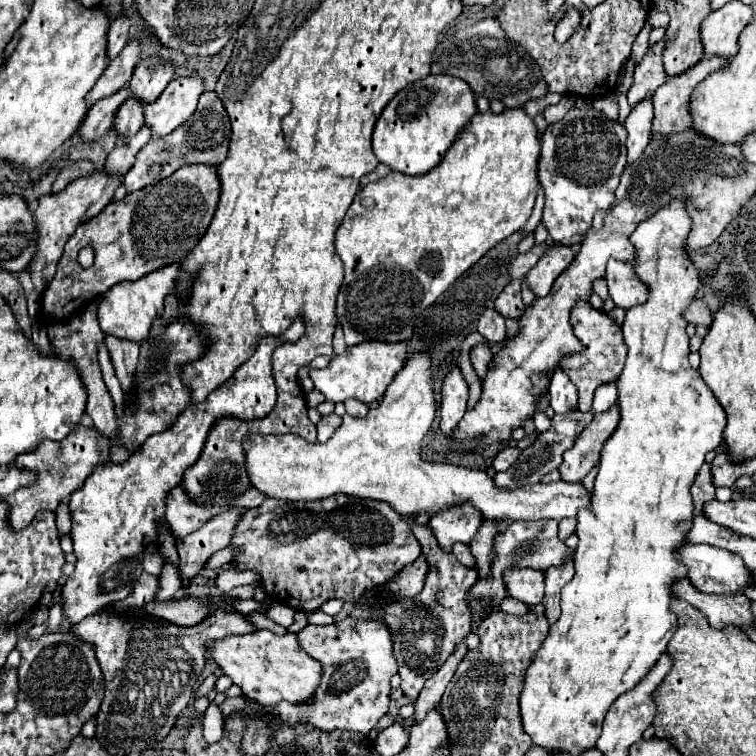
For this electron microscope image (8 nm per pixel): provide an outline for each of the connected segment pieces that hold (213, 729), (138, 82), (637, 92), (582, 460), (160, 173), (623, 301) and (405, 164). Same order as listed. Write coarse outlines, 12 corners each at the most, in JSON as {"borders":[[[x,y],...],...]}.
{"borders":[[[214,701],[204,713],[204,739],[216,743],[220,739],[222,719]],[[140,61],[130,79],[130,97],[156,101],[174,79],[170,63]],[[664,41],[650,47],[626,93],[636,107],[666,81]],[[616,405],[594,415],[558,467],[580,483],[598,465],[602,443],[616,429]],[[204,91],[194,115],[148,141],[124,177],[128,193],[192,163],[220,165],[228,113]],[[610,259],[606,283],[616,307],[644,303],[632,263]],[[428,75],[378,117],[374,155],[426,175],[476,113],[466,81]]]}

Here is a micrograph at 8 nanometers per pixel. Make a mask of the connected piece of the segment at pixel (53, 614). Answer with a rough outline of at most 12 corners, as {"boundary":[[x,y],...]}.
{"boundary":[[62,602],[50,608],[46,634],[63,631]]}

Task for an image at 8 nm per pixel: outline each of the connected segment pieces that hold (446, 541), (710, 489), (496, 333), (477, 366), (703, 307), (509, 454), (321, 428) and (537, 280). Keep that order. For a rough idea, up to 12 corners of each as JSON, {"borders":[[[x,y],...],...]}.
{"borders":[[[446,509],[428,521],[446,553],[469,544],[480,525],[472,509]],[[704,463],[692,485],[696,513],[702,513],[706,501],[714,499],[710,465]],[[486,309],[478,321],[478,333],[486,341],[506,337],[504,317]],[[486,343],[470,349],[470,361],[478,379],[484,381],[492,363]],[[700,299],[684,311],[688,323],[712,325],[712,311]],[[506,447],[494,457],[494,471],[506,471],[520,449]],[[334,413],[318,423],[318,441],[324,443],[340,427],[342,419]],[[560,245],[524,277],[536,297],[546,297],[572,263],[574,249]]]}

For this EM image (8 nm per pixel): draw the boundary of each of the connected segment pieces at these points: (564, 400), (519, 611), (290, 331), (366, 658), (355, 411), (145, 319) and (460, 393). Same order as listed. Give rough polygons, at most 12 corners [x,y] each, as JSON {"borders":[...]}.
{"borders":[[[564,371],[550,381],[550,407],[566,413],[578,401],[576,385]],[[508,596],[500,604],[500,610],[508,614],[523,615],[529,606]],[[294,321],[280,341],[296,341],[304,333],[304,321]],[[344,617],[306,625],[322,661],[312,705],[264,711],[288,725],[368,735],[398,673],[390,629]],[[344,401],[346,413],[352,417],[364,417],[368,405],[362,401]],[[178,265],[114,285],[98,301],[106,335],[146,339],[164,297],[186,297]],[[452,369],[442,385],[440,429],[452,439],[466,413],[468,383]]]}

